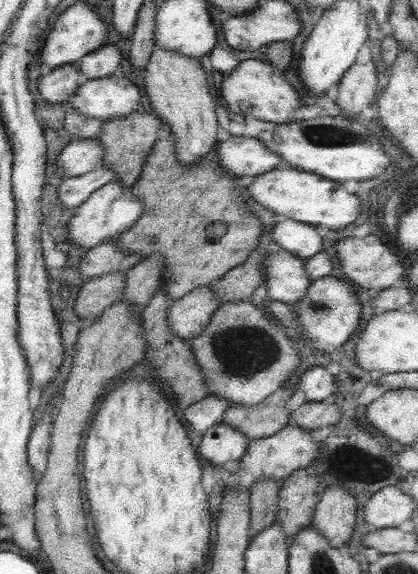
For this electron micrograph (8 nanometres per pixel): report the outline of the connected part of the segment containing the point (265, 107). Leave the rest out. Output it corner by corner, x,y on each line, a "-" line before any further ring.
292,40
275,41
265,45
265,57
268,63
257,59
239,60
234,71
223,79
219,89
220,95
225,101
229,111
238,113
244,118
253,115
255,119
269,121
269,123
287,123
293,111
303,107
301,95
295,90
289,81
285,81
283,74
287,67
293,63

